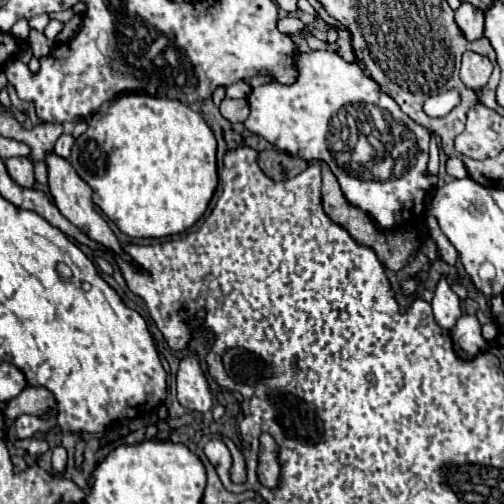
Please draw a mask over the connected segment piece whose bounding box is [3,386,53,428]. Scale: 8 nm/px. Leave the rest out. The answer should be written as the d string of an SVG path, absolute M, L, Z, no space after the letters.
M27 386L17 398L7 402L5 408L5 424L9 428L9 424L21 416L21 414L35 414L41 418L47 418L47 410L53 406L53 398L45 388L37 388L37 386Z

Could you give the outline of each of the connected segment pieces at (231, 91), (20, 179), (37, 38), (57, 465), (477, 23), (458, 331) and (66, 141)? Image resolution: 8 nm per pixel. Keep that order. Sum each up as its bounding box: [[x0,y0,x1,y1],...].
[[225,82,251,98],[5,158,35,188],[29,30,53,58],[53,446,67,472],[455,4,483,42],[451,314,487,360],[55,134,75,158]]

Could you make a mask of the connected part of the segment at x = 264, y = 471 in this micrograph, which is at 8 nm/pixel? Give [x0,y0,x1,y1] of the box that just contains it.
[259,452,281,488]

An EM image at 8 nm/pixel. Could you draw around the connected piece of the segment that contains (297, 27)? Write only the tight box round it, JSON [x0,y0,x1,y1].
[277,17,304,35]

